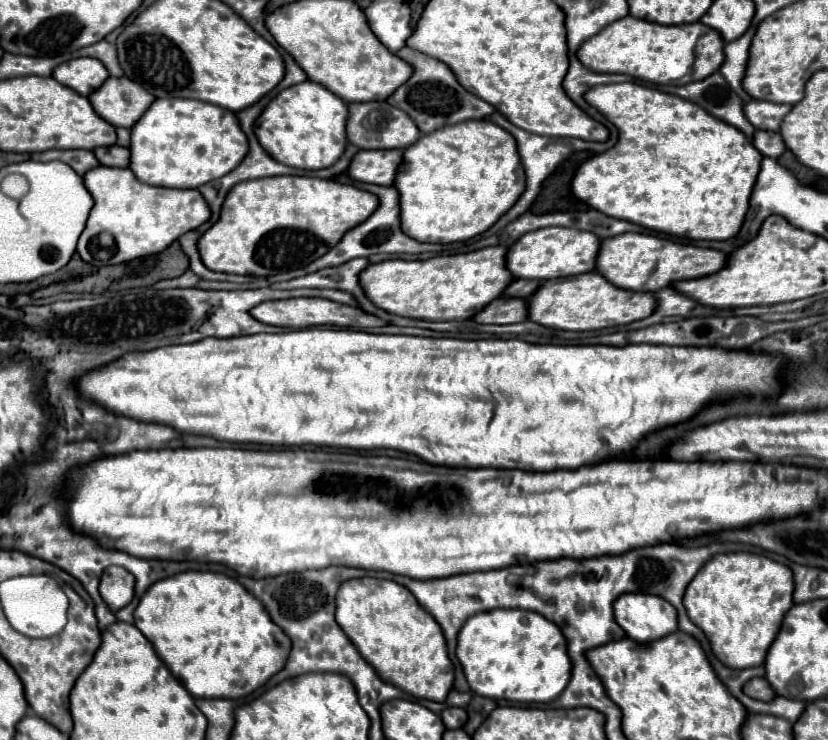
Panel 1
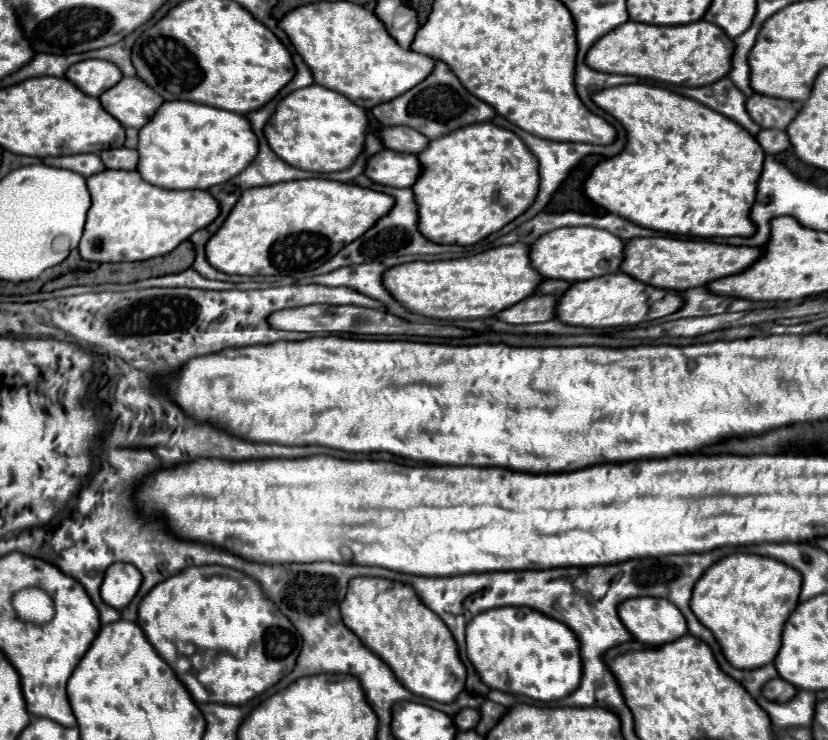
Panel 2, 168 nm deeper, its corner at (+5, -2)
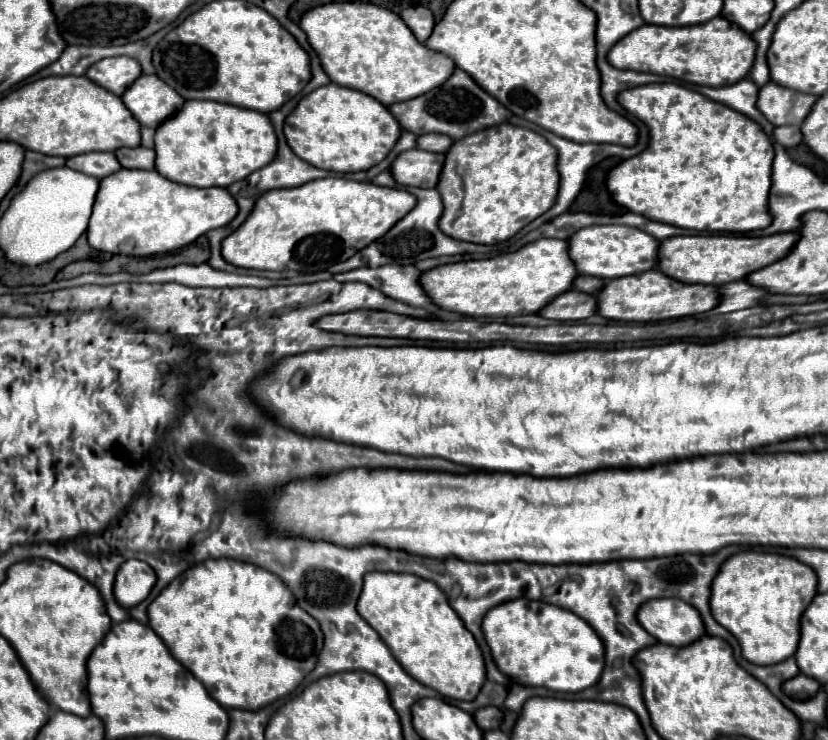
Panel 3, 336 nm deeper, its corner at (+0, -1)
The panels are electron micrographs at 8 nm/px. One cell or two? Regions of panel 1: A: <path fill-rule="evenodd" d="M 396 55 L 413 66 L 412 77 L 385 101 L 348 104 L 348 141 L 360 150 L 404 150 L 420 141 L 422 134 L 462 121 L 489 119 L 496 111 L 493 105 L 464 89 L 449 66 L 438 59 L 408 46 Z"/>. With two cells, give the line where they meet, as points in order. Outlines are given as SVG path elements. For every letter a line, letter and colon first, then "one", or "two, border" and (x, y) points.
A: two, border (385, 100), (393, 107), (403, 111), (422, 133)

